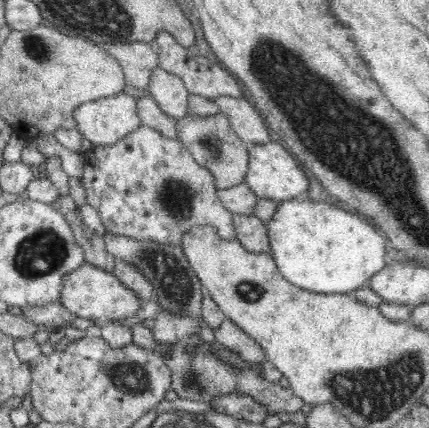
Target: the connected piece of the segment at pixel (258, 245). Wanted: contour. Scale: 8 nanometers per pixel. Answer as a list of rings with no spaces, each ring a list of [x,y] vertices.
[[[233,214],[233,230],[236,233],[236,240],[247,251],[270,253],[268,233],[264,228],[264,222],[255,215]]]

